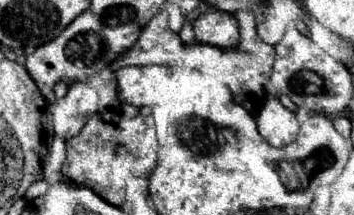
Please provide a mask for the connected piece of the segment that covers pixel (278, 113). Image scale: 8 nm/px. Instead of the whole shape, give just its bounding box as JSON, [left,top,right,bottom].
[257,97,299,147]

